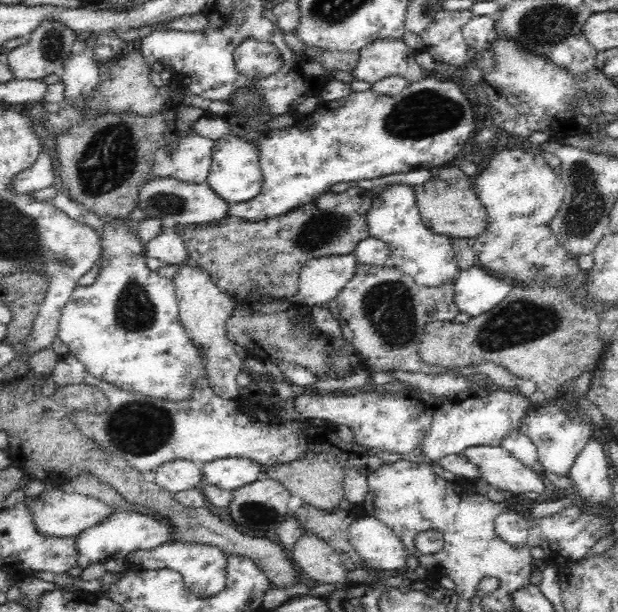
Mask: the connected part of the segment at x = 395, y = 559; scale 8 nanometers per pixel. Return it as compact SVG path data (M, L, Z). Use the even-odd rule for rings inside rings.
M363 514L355 519L347 538L363 565L386 573L404 567L409 555L404 542L374 515Z

